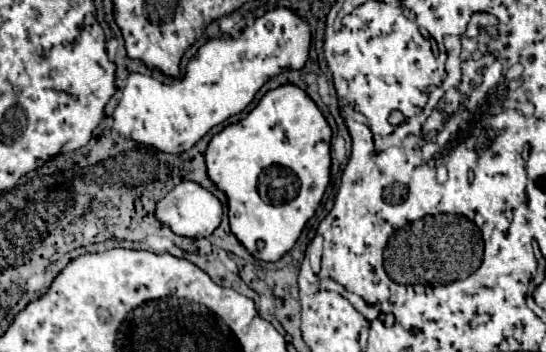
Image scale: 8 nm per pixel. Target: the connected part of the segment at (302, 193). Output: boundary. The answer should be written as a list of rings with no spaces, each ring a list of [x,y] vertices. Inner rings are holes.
[[[284,84],[266,92],[246,118],[228,124],[210,140],[206,150],[210,180],[228,198],[232,234],[254,258],[264,262],[280,260],[294,246],[308,218],[314,216],[330,182],[330,136],[328,122],[308,94],[294,84]]]

